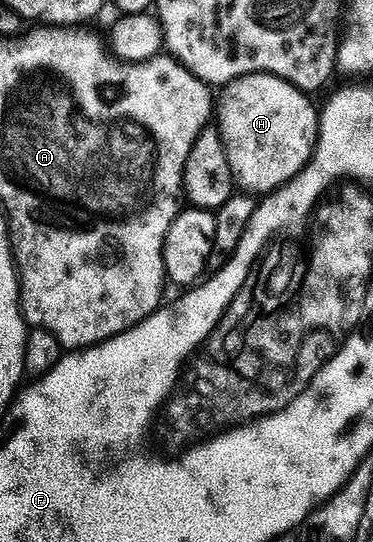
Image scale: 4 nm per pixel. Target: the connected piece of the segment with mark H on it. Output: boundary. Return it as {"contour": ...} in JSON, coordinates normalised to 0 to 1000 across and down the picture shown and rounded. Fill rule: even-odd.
{"contour":[[[713,137],[649,140],[595,164],[598,179],[582,185],[582,232],[598,247],[619,312],[638,345],[662,358],[724,358],[780,334],[834,297],[855,264],[855,218],[850,199],[834,194],[836,179],[769,148]]]}

